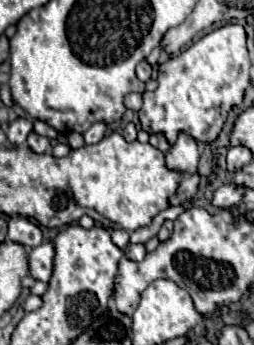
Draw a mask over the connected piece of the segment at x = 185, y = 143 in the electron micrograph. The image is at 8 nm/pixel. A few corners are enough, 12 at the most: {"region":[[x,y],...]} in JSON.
{"region":[[180,133],[166,155],[172,171],[192,175],[200,159],[198,143]]}

